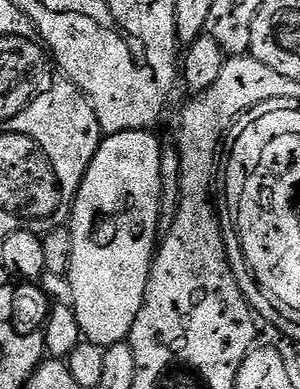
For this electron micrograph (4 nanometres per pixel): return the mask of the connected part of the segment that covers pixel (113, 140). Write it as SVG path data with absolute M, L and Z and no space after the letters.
M141 128L140 130L128 130L127 132L111 132L103 139L102 144L96 150L84 178L80 182L80 190L74 199L74 211L70 213L68 227L72 234L72 262L68 273L70 280L70 296L72 307L76 314L76 322L80 322L80 330L85 340L100 346L103 350L113 344L123 343L129 337L132 326L140 314L140 310L146 303L146 287L148 278L154 267L154 254L160 244L160 231L158 219L160 218L160 154L162 153L163 141L154 137L153 131Z

